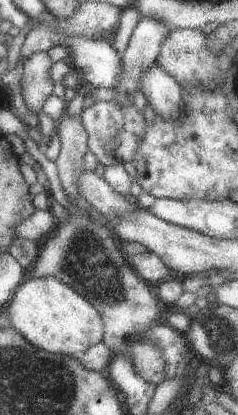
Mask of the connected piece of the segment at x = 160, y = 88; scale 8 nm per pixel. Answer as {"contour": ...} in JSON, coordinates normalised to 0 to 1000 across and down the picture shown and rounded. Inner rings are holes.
{"contour":[[[651,152],[634,154],[601,173],[584,207],[660,280],[693,289],[752,284],[769,251],[765,212],[685,164],[668,164]]]}

